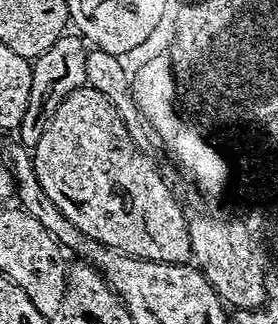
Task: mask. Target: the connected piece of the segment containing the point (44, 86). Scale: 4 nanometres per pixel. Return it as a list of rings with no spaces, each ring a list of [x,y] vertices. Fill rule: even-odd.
[[[66,33],[43,56],[32,59],[33,75],[31,76],[31,96],[27,100],[27,112],[23,112],[21,129],[19,131],[20,145],[32,148],[39,144],[43,137],[43,132],[47,132],[47,124],[51,124],[51,116],[75,92],[79,87],[86,85],[85,81],[85,56],[87,46],[76,33]]]

